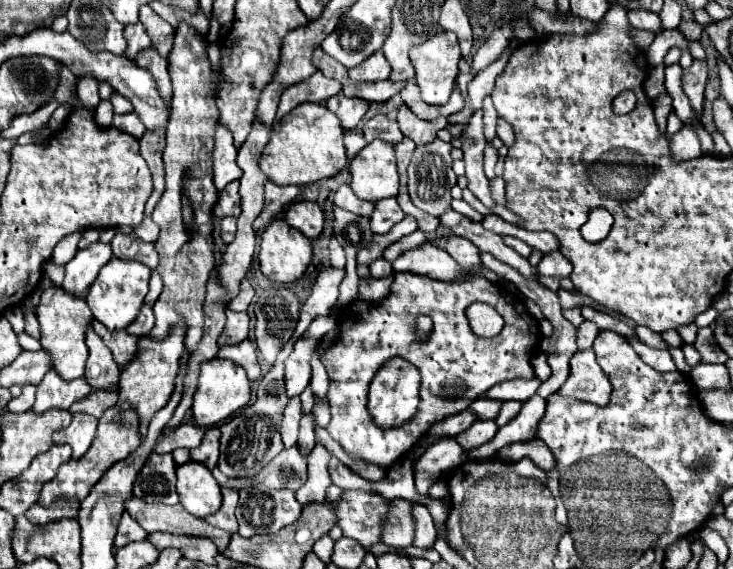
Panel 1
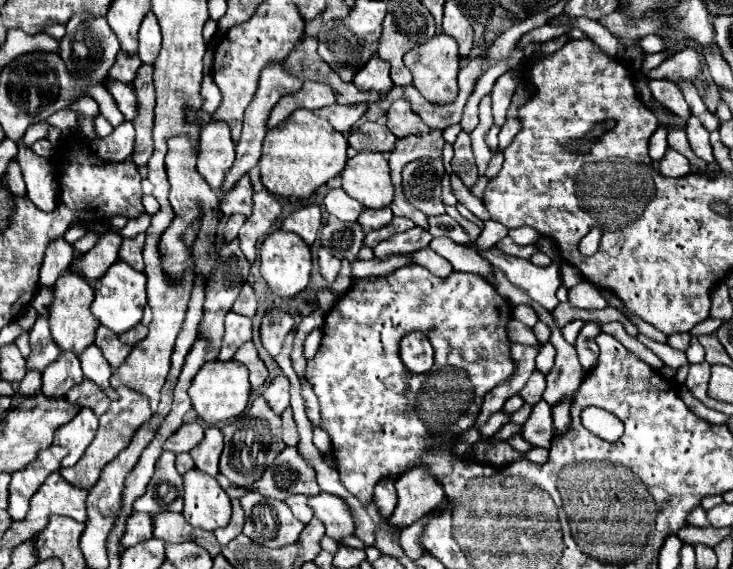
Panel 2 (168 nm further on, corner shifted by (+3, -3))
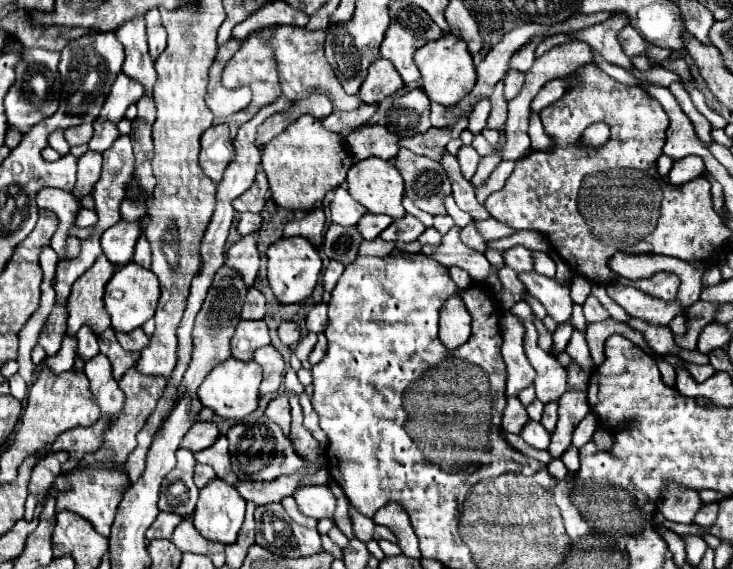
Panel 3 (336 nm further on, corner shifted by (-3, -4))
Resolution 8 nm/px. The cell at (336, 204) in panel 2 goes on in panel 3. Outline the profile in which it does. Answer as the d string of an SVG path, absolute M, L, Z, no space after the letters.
M335 189L335 197L331 201L331 221L339 225L355 225L365 215L365 209L349 195L347 189Z

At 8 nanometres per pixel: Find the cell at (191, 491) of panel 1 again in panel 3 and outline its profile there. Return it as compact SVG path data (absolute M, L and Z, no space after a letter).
M211 479L201 491L195 513L191 515L195 529L211 541L233 543L245 517L245 499L233 485Z

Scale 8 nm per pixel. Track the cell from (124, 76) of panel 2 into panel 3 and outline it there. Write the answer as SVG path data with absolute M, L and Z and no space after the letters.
M119 73L105 103L99 113L99 119L109 119L109 121L121 121L125 117L125 111L131 103L135 103L143 95L143 85L125 73Z

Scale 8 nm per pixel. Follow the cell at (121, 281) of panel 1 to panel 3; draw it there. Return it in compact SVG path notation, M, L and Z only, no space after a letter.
M133 261L119 267L105 287L105 311L111 317L111 327L115 331L123 331L123 333L129 333L129 331L141 327L147 319L153 317L157 299L159 299L159 281L157 281L155 273L135 265Z

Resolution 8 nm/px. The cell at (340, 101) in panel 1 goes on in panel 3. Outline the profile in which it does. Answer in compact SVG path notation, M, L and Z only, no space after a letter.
M361 105L355 111L333 111L331 115L323 117L321 123L335 133L349 133L353 129L363 127L373 117L375 111L377 111L377 105Z

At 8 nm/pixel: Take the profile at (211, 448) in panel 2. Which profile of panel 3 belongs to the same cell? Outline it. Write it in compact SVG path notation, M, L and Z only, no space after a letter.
M219 435L217 441L211 447L195 453L195 459L197 459L197 463L211 465L215 469L217 477L223 479L225 483L233 485L237 481L235 473L231 471L231 463L229 463L229 441L227 441L225 435Z

